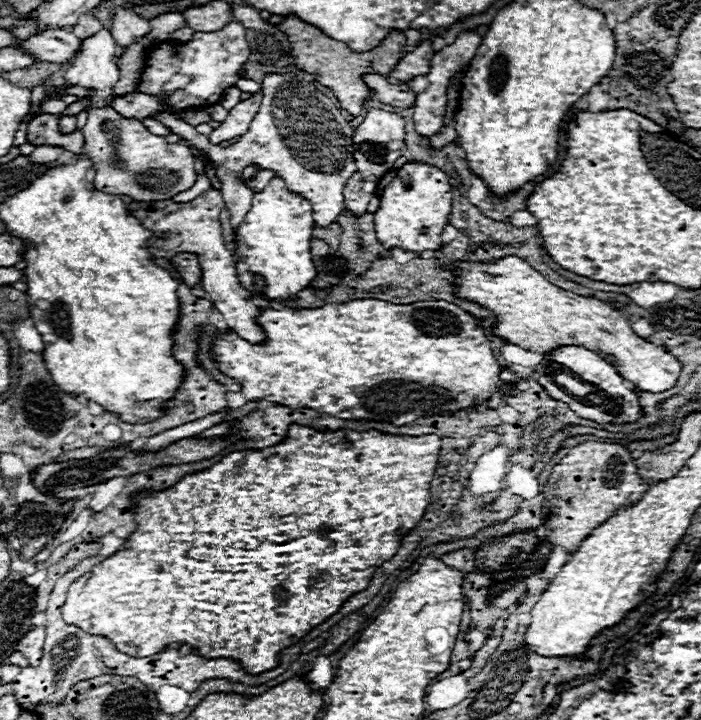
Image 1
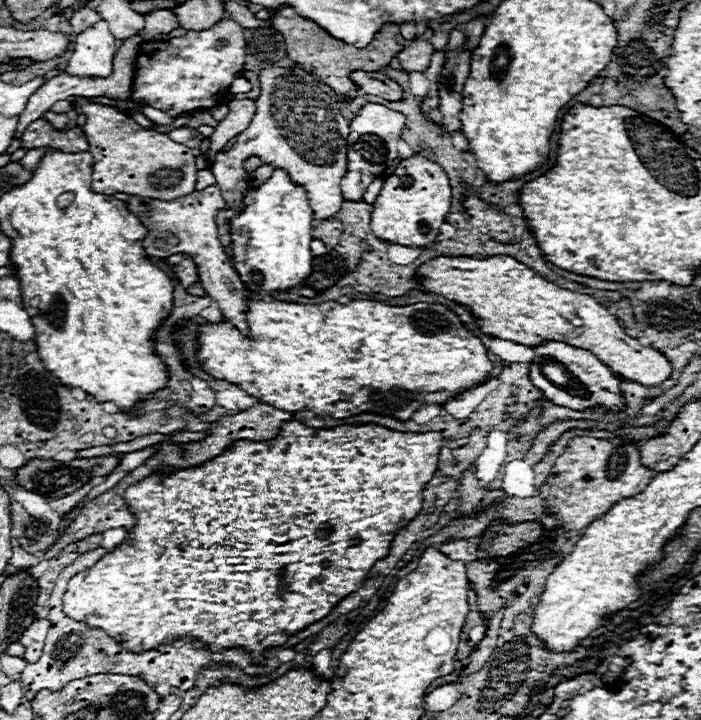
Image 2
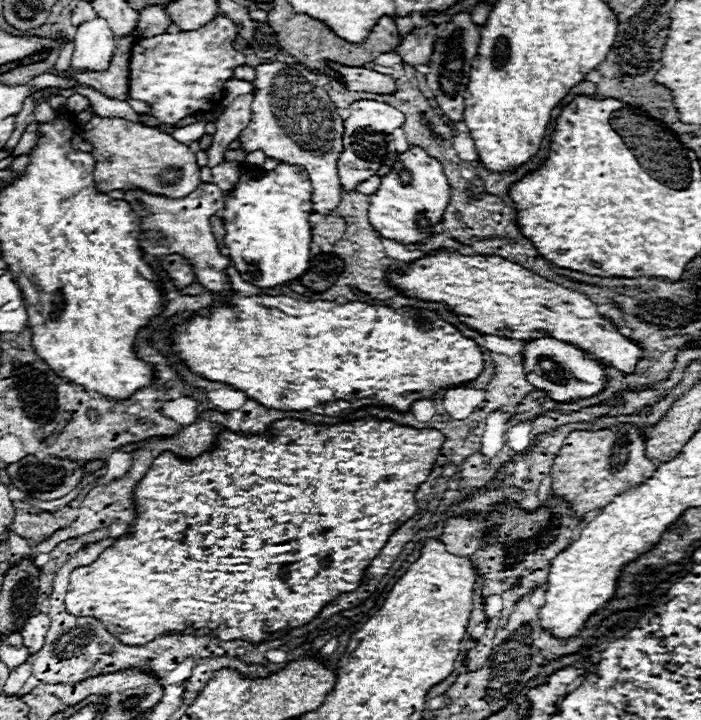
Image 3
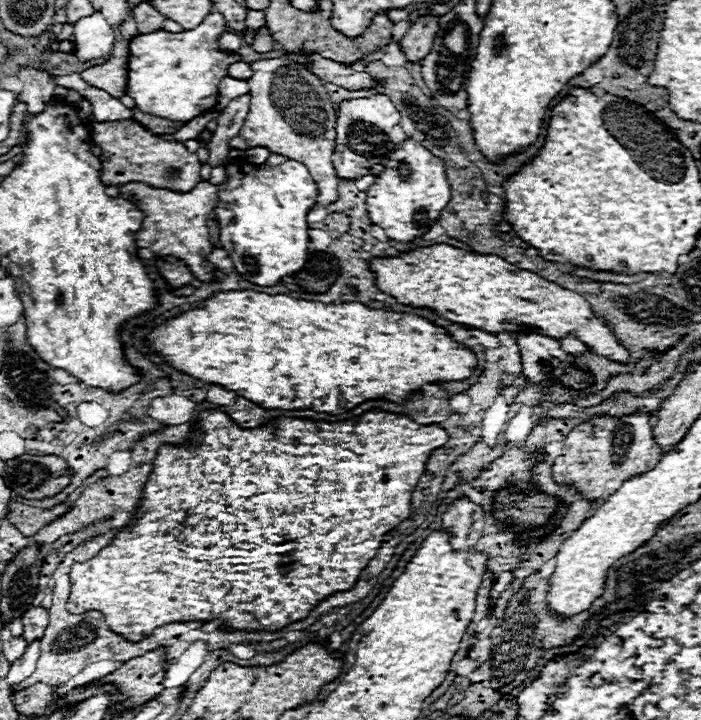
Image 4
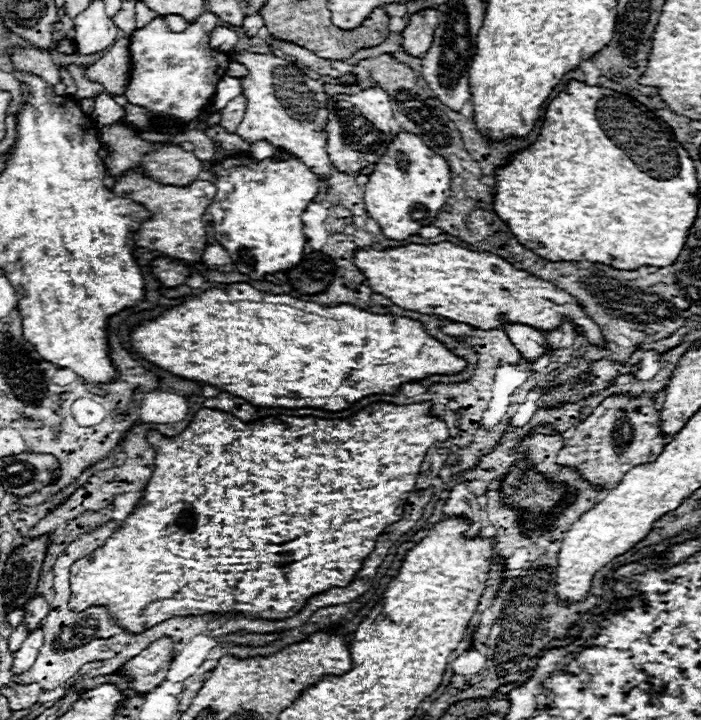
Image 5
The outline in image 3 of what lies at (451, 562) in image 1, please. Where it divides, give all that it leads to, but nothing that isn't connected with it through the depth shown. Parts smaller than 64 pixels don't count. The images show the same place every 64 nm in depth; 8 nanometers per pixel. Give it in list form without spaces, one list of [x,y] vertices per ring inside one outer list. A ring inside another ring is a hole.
[[[450,516],[444,526],[444,534],[440,540],[446,544],[446,550],[456,556],[472,556],[486,530],[484,518],[468,518],[468,516]]]

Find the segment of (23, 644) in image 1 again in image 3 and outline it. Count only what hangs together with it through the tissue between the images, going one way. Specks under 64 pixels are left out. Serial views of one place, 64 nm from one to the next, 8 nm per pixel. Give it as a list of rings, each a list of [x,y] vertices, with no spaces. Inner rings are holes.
[[[38,612],[26,620],[22,638],[24,638],[24,646],[30,648],[30,654],[36,654],[44,646],[44,636],[48,626],[50,626],[50,618],[44,612]]]

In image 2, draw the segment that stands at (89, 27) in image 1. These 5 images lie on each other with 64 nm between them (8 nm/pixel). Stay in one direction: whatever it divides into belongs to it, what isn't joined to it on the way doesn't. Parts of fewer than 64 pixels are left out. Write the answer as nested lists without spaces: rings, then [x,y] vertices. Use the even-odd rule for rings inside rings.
[[[84,6],[84,8],[80,8],[80,10],[74,12],[70,24],[72,24],[72,30],[78,34],[78,32],[86,30],[88,26],[92,26],[92,24],[96,24],[96,22],[100,22],[100,20],[102,20],[102,18],[98,16],[98,12],[94,12],[94,10],[90,10],[88,6]]]

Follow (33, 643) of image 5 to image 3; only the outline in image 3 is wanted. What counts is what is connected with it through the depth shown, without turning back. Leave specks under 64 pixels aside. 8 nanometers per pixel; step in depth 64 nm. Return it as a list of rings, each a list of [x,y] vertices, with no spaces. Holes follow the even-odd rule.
[[[32,654],[28,656],[28,660],[24,662],[24,664],[20,664],[18,668],[14,668],[12,672],[10,672],[10,676],[8,676],[8,680],[6,680],[6,684],[4,684],[4,692],[6,694],[10,694],[10,696],[20,696],[20,688],[24,686],[24,682],[26,682],[26,678],[30,676],[30,670],[32,670]]]

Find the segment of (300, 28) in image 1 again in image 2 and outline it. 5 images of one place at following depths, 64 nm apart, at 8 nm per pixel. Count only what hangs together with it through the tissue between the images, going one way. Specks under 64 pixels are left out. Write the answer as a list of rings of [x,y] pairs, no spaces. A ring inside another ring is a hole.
[[[280,6],[274,16],[270,18],[270,24],[284,36],[284,44],[286,44],[286,54],[288,58],[292,58],[294,62],[298,62],[304,70],[318,74],[322,78],[324,84],[328,84],[330,88],[336,90],[336,94],[340,98],[350,96],[350,92],[356,90],[354,82],[348,78],[348,74],[352,70],[368,70],[368,72],[380,72],[392,58],[398,56],[398,52],[404,48],[404,44],[408,44],[408,40],[404,40],[400,36],[398,24],[384,24],[384,28],[376,34],[376,38],[372,40],[372,44],[368,48],[354,48],[352,44],[346,44],[342,40],[336,40],[334,36],[330,36],[324,28],[320,28],[314,20],[302,18],[298,16],[290,6]]]

